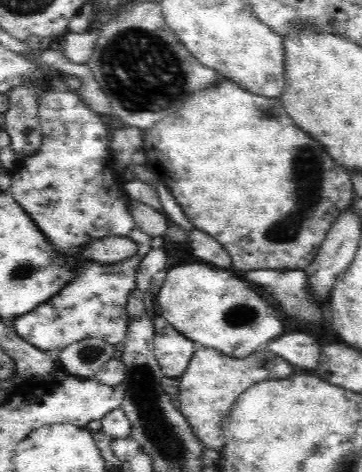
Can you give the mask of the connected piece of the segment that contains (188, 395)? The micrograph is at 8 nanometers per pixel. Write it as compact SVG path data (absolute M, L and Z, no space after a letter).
M204 347L195 352L189 367L180 376L179 411L191 424L194 434L209 449L219 451L225 445L223 439L222 421L228 416L237 399L255 383L271 379L271 377L289 377L297 367L278 354L264 348L259 349L243 358L233 358L221 350Z

